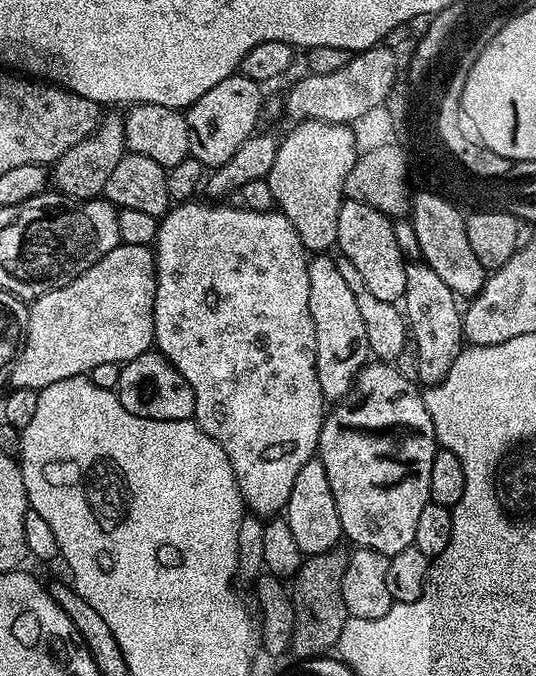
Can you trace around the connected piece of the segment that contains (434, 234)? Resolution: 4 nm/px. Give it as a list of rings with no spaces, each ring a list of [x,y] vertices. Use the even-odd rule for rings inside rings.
[[[420,192],[417,196],[415,193],[411,197],[410,219],[414,234],[418,234],[418,246],[423,263],[428,264],[430,270],[434,270],[434,274],[438,274],[438,278],[442,278],[442,282],[446,282],[446,286],[450,286],[450,290],[456,293],[457,297],[477,296],[484,285],[486,270],[482,266],[482,262],[478,262],[478,258],[474,258],[474,250],[470,250],[470,242],[466,238],[466,226],[464,225],[465,213],[463,211],[460,213],[454,205],[448,204],[446,197],[439,196],[436,192]]]

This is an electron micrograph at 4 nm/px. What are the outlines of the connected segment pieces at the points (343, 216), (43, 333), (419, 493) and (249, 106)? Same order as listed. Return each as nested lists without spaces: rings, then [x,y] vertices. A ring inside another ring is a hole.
[[[345,199],[338,210],[338,238],[336,248],[343,259],[348,260],[358,270],[366,290],[382,302],[396,304],[403,301],[406,290],[406,257],[394,238],[392,220],[374,206],[366,202]]]
[[[120,243],[114,250],[110,250],[110,254],[98,258],[98,262],[94,262],[94,266],[90,266],[90,270],[83,272],[74,282],[37,296],[35,300],[31,301],[28,314],[28,330],[24,334],[24,343],[20,345],[20,352],[16,355],[16,363],[12,365],[12,371],[10,373],[11,387],[13,389],[25,388],[26,390],[39,393],[40,389],[46,386],[54,386],[54,382],[62,382],[62,378],[74,378],[75,376],[90,374],[96,366],[107,363],[116,363],[122,366],[128,360],[138,358],[138,354],[149,351],[153,347],[156,338],[156,331],[154,330],[155,293],[156,261],[154,259],[153,249],[147,244],[130,246],[129,244]]]
[[[391,363],[365,364],[353,380],[350,391],[327,409],[320,431],[318,459],[326,466],[334,506],[338,506],[341,533],[347,539],[349,536],[355,547],[378,550],[378,554],[389,558],[413,547],[418,517],[432,499],[430,466],[434,466],[438,445],[421,389],[413,384]]]
[[[237,74],[222,78],[218,86],[210,86],[198,102],[186,110],[190,126],[190,154],[198,158],[209,169],[217,168],[222,162],[234,158],[238,146],[246,142],[257,131],[256,123],[260,120],[260,111],[264,108],[264,96],[260,93],[261,85],[249,76]]]

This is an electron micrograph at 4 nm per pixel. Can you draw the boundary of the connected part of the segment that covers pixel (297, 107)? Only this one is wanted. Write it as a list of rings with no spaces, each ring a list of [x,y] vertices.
[[[377,46],[349,55],[346,66],[342,66],[342,70],[334,70],[334,74],[304,74],[284,100],[289,118],[292,122],[325,120],[331,124],[351,125],[352,120],[370,115],[379,104],[381,107],[387,101],[397,87],[396,56],[393,49]]]

